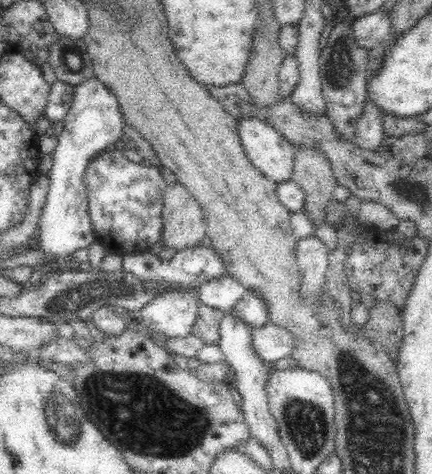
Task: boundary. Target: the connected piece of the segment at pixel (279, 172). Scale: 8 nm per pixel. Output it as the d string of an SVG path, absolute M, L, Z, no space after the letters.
M243 115L236 120L241 146L251 164L276 183L290 180L295 147L272 124L258 116Z

